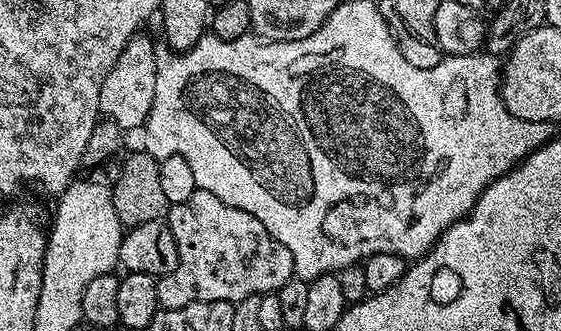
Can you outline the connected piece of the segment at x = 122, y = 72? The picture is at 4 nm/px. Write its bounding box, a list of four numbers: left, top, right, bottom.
[98,31,159,131]

